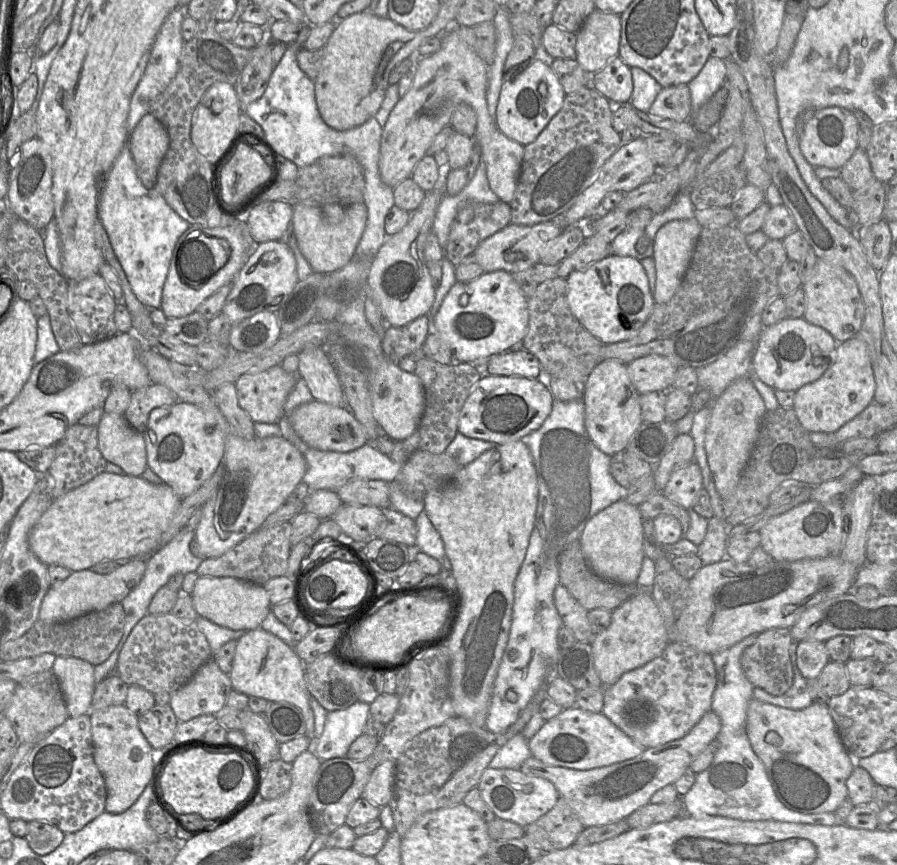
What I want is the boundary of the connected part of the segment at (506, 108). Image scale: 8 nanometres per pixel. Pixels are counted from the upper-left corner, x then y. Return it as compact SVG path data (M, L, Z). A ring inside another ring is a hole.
M535 59L514 80L502 85L496 110L496 125L508 138L523 146L533 142L562 108L566 93L550 65Z

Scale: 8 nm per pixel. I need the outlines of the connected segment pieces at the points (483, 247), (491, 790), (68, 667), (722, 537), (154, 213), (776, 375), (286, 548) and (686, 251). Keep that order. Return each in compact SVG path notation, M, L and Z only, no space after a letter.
M552 220L531 226L509 224L494 235L485 239L473 252L484 273L503 270L509 273L534 267L539 263L546 244L562 233L563 229Z
M487 767L477 785L481 796L496 817L523 827L550 811L559 799L555 785L542 777L525 774L520 769Z
M57 656L51 670L59 681L69 716L88 714L96 686L94 666L79 658Z
M713 516L708 520L704 540L698 545L697 556L703 566L719 562L726 555L728 526L725 520Z
M129 142L110 171L102 172L94 209L137 299L149 309L161 309L162 292L175 245L191 224L179 216L155 188L148 189L142 184Z
M786 317L763 327L752 357L751 370L774 390L796 391L819 379L833 364L837 345L838 341L822 327L809 323L803 317Z
M284 522L269 529L258 529L238 545L217 558L204 559L197 569L199 577L232 577L264 585L269 580L287 574L291 552L291 523Z
M696 218L680 219L664 224L656 233L652 256L656 266L656 285L653 294L655 303L668 302L677 291L689 266L701 229L702 226Z

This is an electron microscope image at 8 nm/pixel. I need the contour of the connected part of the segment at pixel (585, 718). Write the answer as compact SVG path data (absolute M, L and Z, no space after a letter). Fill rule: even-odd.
M578 706L563 709L556 717L547 720L540 730L528 740L532 756L547 765L587 770L622 762L639 756L646 747L635 742L602 712L593 713Z

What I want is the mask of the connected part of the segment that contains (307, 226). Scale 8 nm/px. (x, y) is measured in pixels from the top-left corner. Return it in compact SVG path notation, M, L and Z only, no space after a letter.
M295 202L291 227L296 236L300 252L313 272L331 273L346 266L355 258L357 245L367 222L364 202L350 206L327 204L316 206Z

